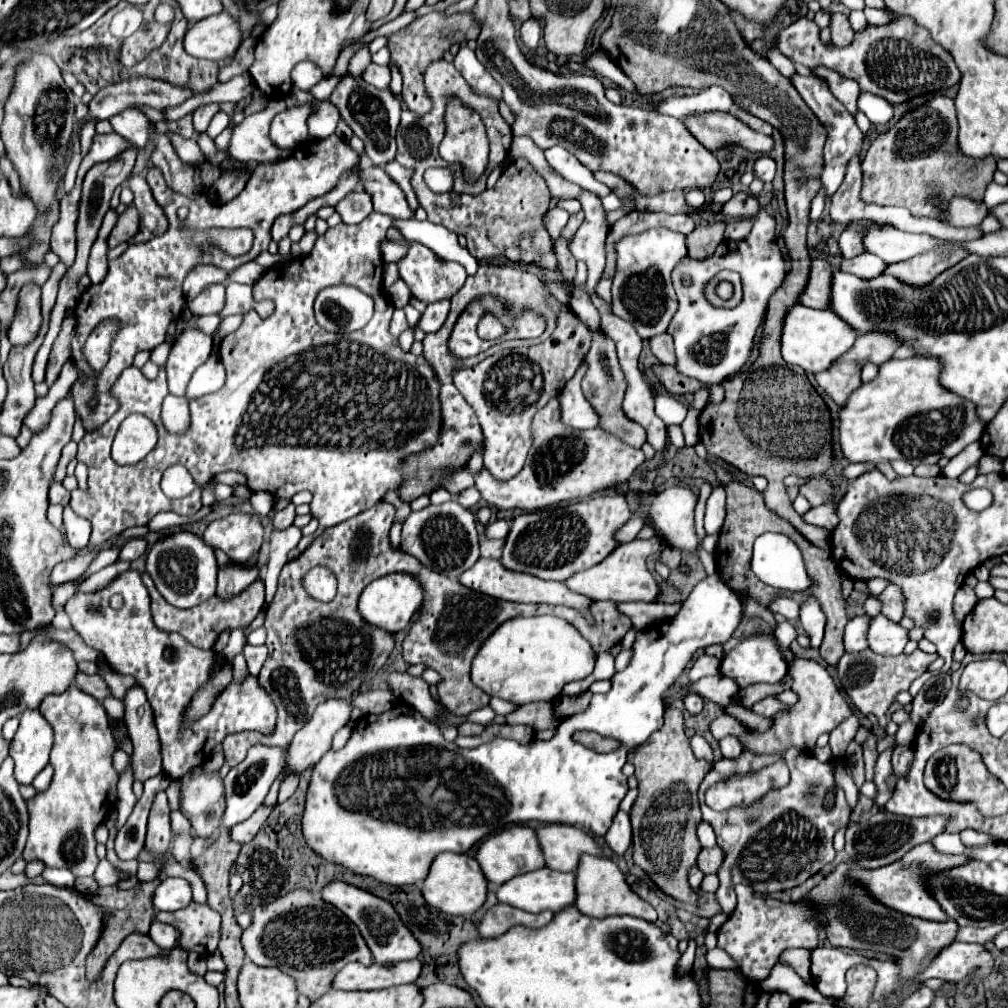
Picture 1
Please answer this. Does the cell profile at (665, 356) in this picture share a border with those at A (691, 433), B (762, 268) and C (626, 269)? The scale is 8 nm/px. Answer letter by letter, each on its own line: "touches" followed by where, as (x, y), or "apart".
A: apart
B: touches (673, 347)
C: touches (656, 335)

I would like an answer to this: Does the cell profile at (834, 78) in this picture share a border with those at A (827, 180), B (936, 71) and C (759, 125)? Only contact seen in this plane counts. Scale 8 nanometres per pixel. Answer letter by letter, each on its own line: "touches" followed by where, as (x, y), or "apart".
A: touches (833, 94)
B: touches (839, 73)
C: apart

